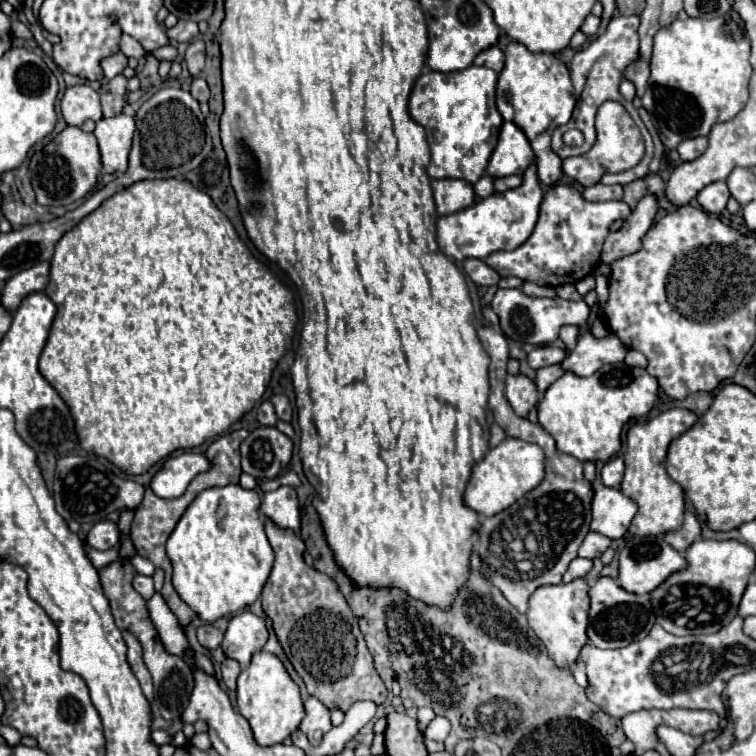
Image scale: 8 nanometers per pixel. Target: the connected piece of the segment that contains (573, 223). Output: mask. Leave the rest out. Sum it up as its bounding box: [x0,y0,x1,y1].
[485,185,631,287]

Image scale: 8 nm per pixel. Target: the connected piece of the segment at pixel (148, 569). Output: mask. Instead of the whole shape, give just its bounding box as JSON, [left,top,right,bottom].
[131,555,155,575]

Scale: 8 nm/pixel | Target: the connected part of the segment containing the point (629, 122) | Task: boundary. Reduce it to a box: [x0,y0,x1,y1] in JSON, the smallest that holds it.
[563,101,645,187]

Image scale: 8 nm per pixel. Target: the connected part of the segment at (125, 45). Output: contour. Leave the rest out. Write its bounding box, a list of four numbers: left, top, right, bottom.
[119,35,145,59]

